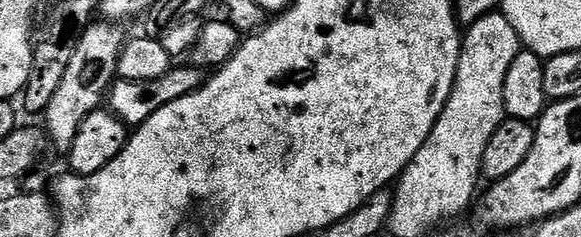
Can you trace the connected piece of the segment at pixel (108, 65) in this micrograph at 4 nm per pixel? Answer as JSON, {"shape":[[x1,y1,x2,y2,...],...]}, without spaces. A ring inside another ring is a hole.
{"shape":[[92,22,89,25,77,42,77,50,73,50,69,66,65,66,60,88,41,113,50,147,56,148,60,154,70,152,73,138,77,138,77,130,81,130,81,122,85,122,85,118,89,118,89,114,98,108,104,107,107,93,117,79,119,55,125,43,125,35,119,28,122,27,115,22]]}

